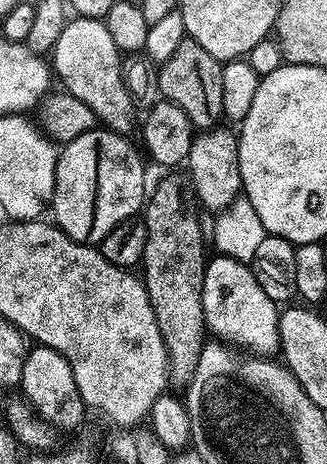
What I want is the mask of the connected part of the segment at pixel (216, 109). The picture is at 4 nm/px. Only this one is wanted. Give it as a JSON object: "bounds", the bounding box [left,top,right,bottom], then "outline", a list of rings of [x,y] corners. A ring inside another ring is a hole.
{"bounds":[158,37,222,128],"outline":[[[185,37],[171,57],[158,68],[160,96],[179,105],[187,113],[194,128],[212,128],[222,116],[222,66],[222,62],[211,56],[211,53],[207,53],[198,42]]]}

